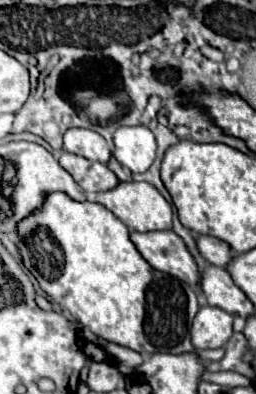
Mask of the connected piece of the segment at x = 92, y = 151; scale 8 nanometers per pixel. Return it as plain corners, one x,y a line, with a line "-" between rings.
69,128
63,138
63,150
83,156
87,160
101,162
101,164
107,164
111,158
111,150
109,150
105,138
93,130
85,130
85,128

